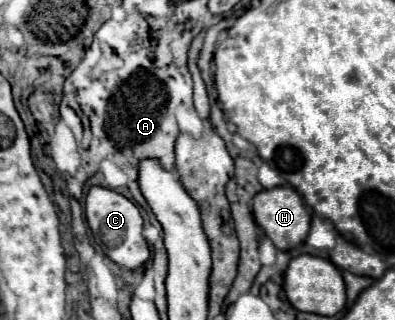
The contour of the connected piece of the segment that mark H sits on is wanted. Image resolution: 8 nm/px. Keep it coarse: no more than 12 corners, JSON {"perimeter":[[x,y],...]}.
{"perimeter":[[289,187],[253,197],[253,217],[273,245],[305,241],[311,211]]}

